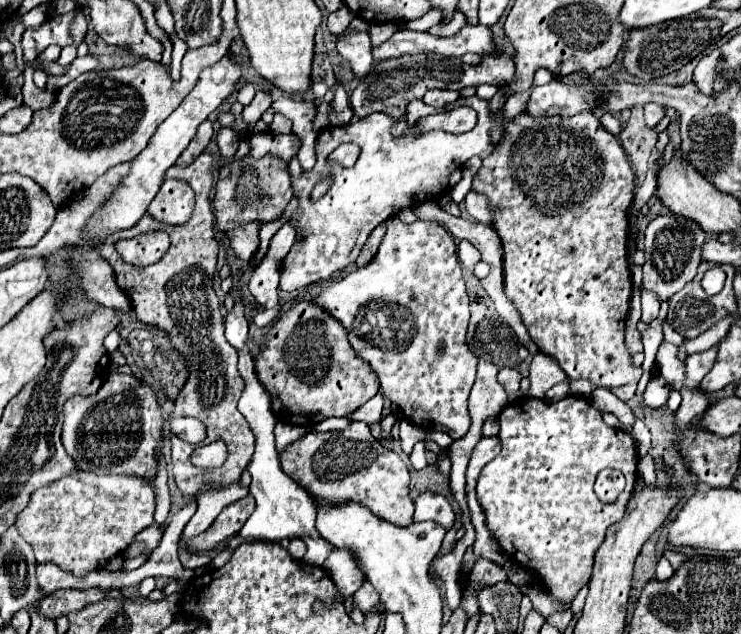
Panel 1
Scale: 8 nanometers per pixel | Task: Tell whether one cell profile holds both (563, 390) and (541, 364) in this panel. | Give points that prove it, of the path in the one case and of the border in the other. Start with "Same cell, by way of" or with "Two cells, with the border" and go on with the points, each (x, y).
Two cells, with the border (544, 400), (546, 392), (549, 389), (551, 389), (551, 387), (568, 382)

